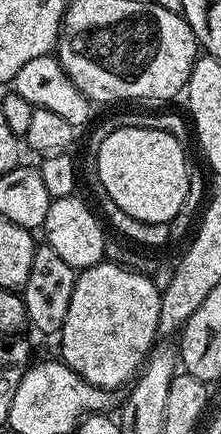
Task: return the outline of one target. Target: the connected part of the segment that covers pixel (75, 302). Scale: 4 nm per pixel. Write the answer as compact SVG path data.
M102 262L77 272L71 306L59 333L60 359L97 388L114 390L138 375L159 333L161 293L141 272Z

